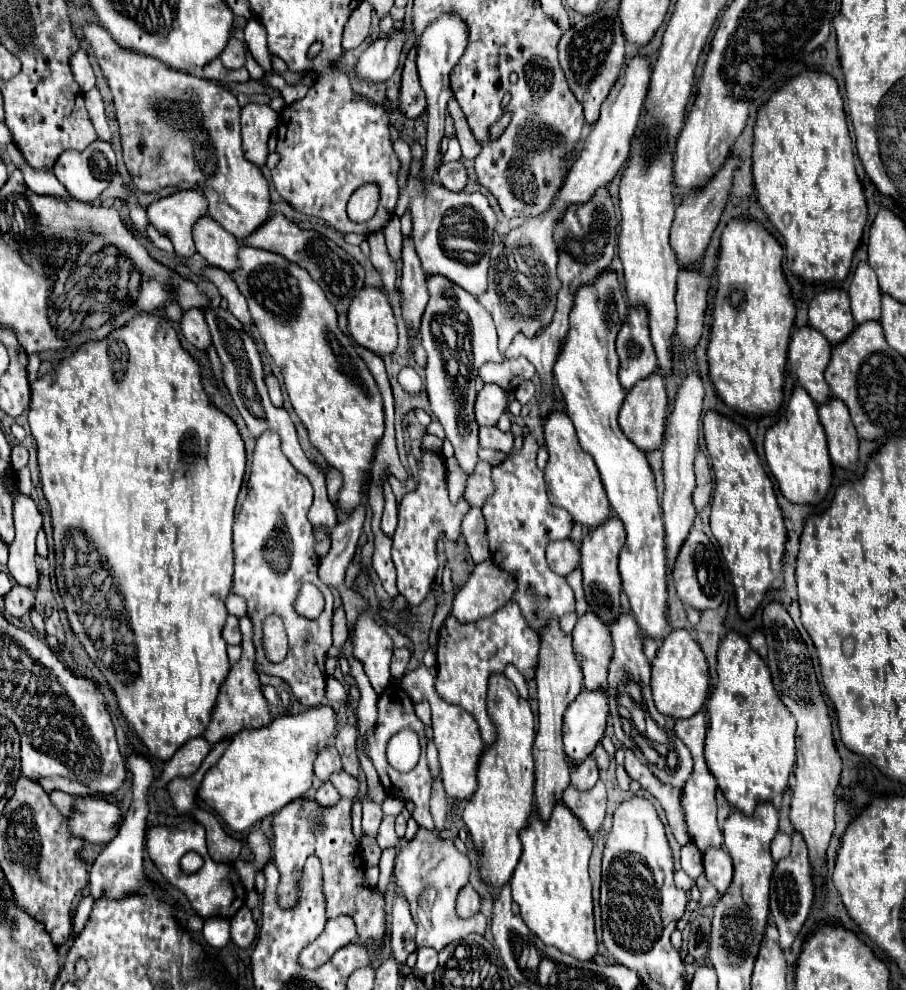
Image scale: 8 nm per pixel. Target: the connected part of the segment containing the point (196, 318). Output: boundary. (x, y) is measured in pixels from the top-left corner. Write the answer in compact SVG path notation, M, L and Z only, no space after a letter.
M191 308L187 312L183 312L183 320L181 320L181 332L183 336L201 352L207 352L211 348L211 340L209 340L209 328L207 322L203 318L203 312L197 308Z

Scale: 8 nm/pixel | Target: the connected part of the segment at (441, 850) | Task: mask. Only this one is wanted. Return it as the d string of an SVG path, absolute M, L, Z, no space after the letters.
M419 828L417 836L411 842L401 844L395 858L393 878L401 886L411 906L411 914L417 924L417 948L429 946L441 950L453 940L463 940L469 934L485 934L481 916L479 920L463 920L455 910L457 894L469 882L469 872L471 864L465 854L457 852L453 840L441 838L425 828Z

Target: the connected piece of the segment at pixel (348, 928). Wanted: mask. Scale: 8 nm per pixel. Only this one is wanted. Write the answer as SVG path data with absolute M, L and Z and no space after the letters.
M349 916L329 918L323 932L301 952L299 964L307 970L315 970L323 962L327 962L339 948L351 944L355 938L357 938L357 930L353 918Z

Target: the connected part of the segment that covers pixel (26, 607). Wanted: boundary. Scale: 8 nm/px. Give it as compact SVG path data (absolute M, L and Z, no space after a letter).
M15 584L11 588L11 592L5 596L5 610L13 618L21 618L21 616L25 616L31 610L33 600L35 600L35 596L33 596L33 592L29 588Z

